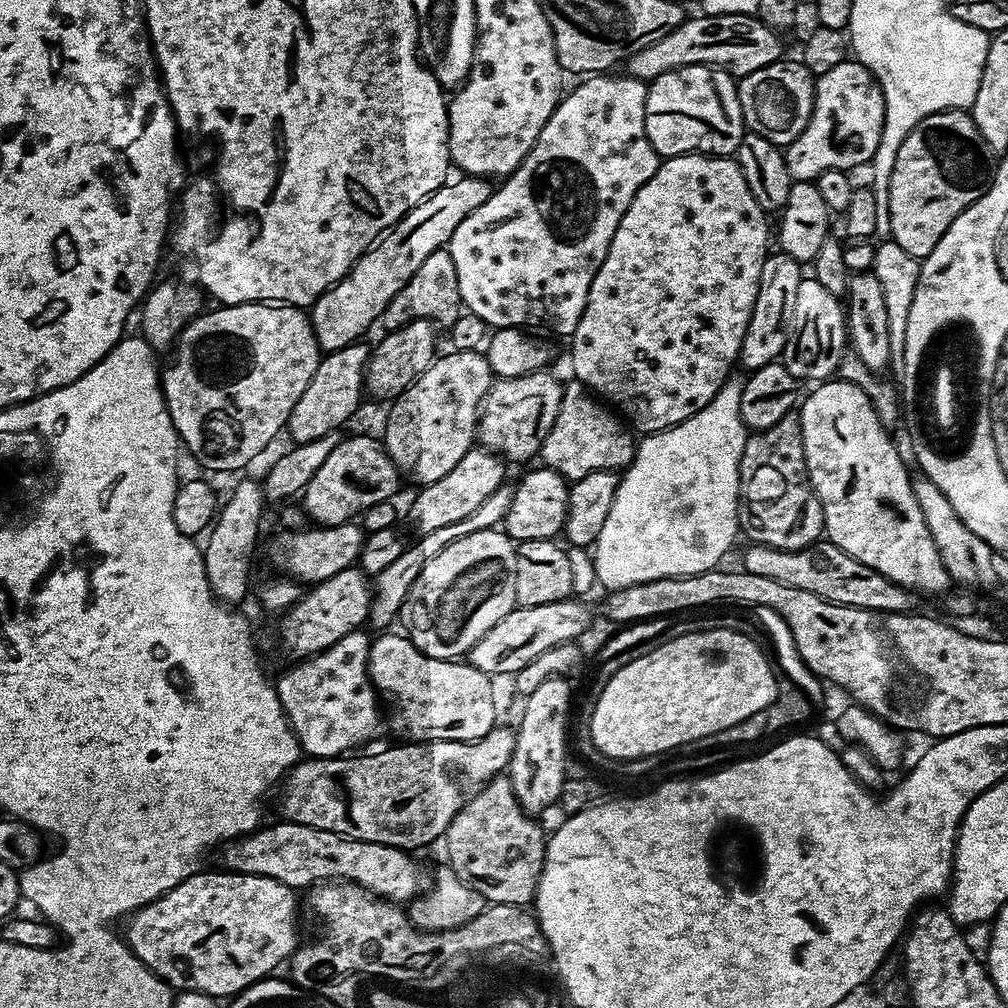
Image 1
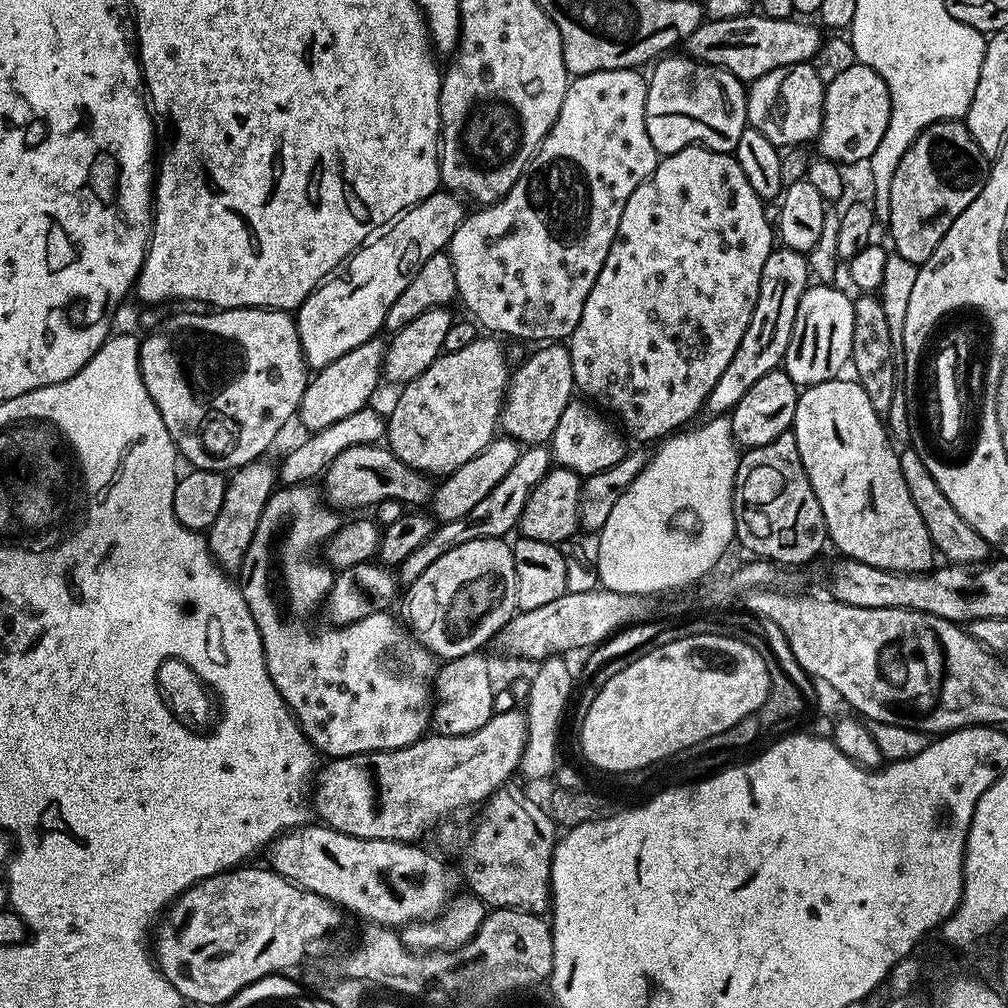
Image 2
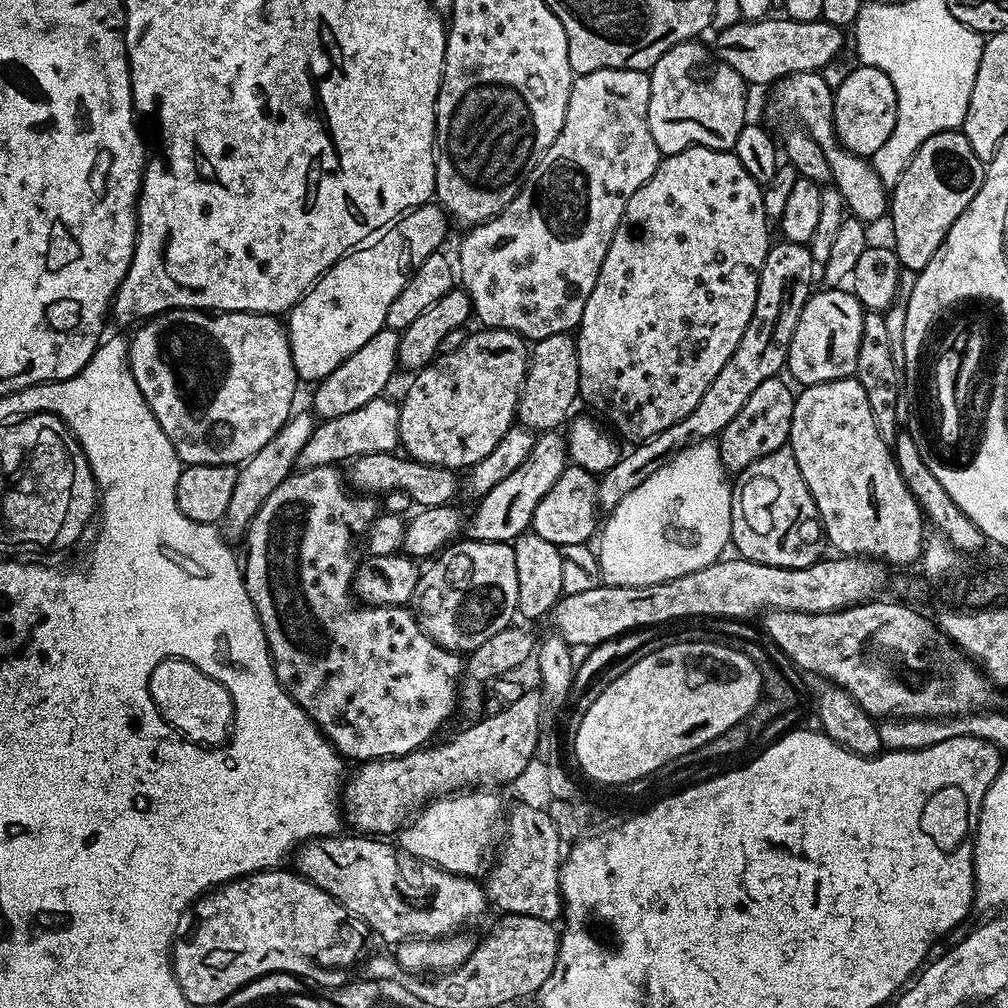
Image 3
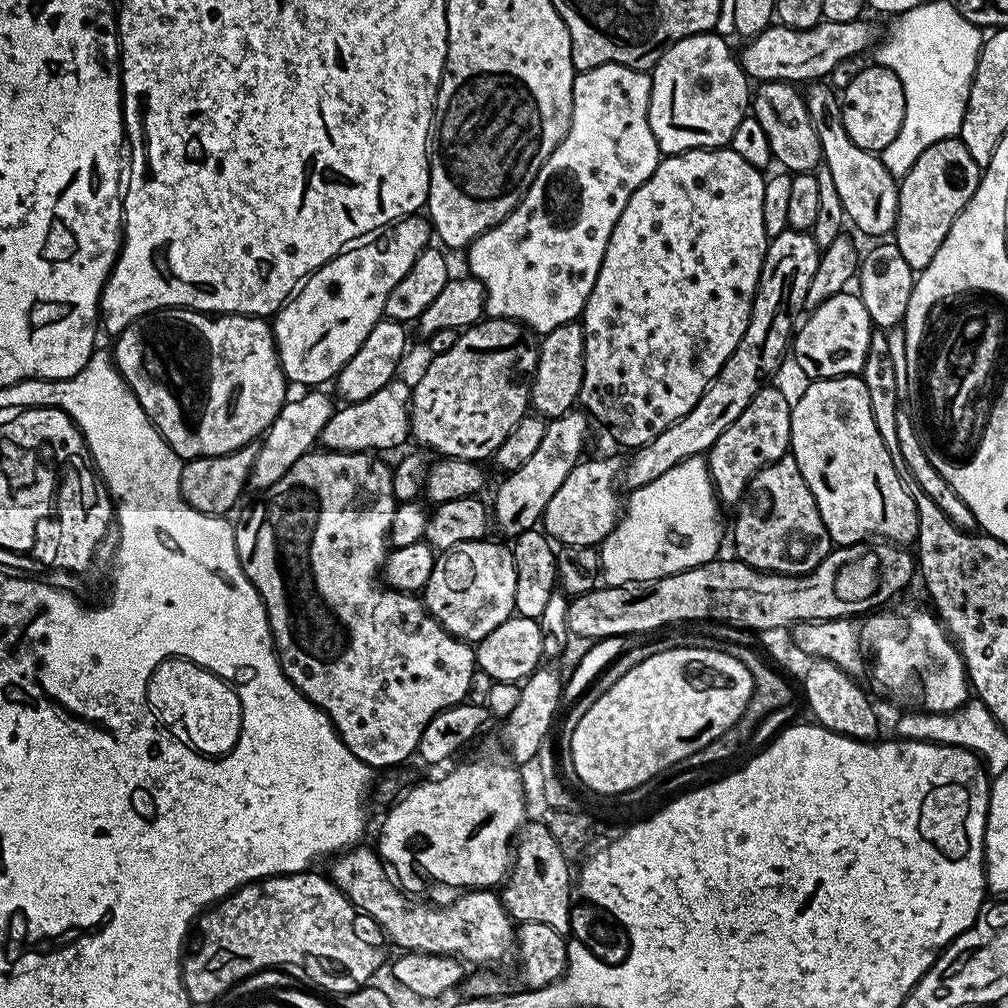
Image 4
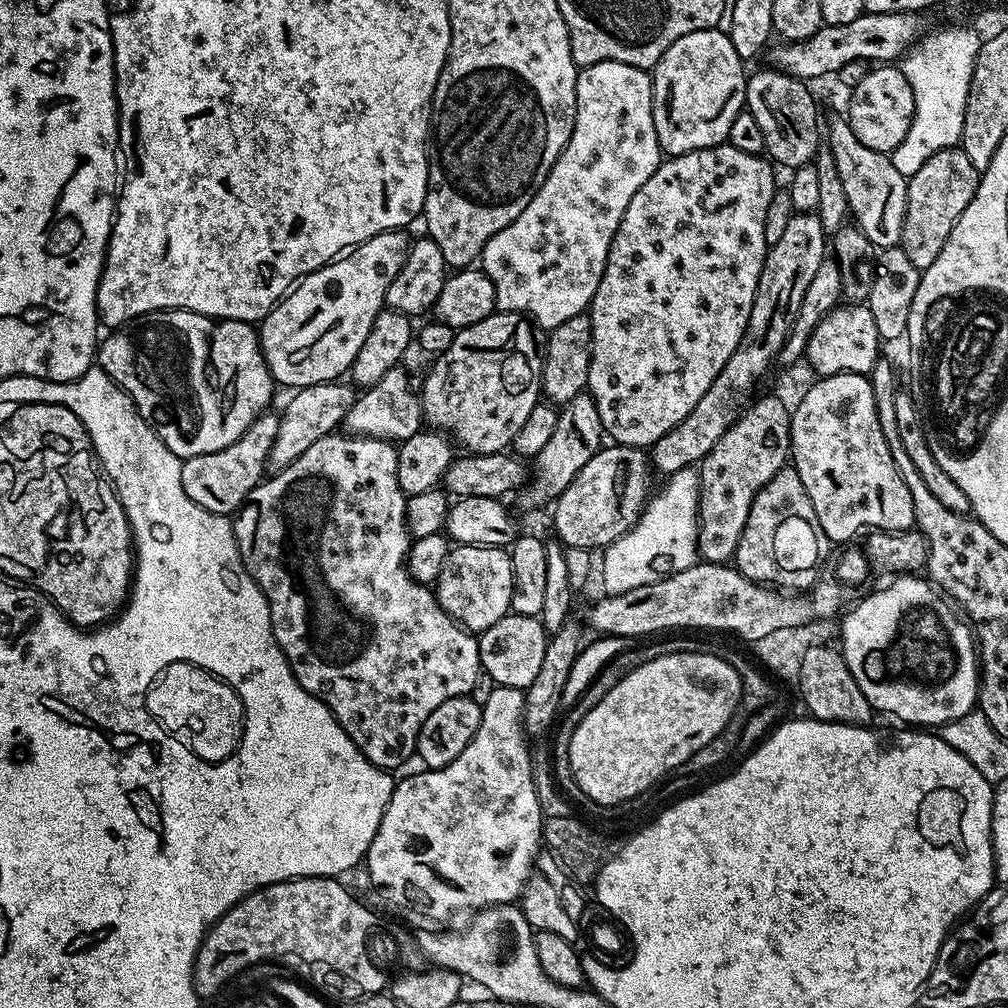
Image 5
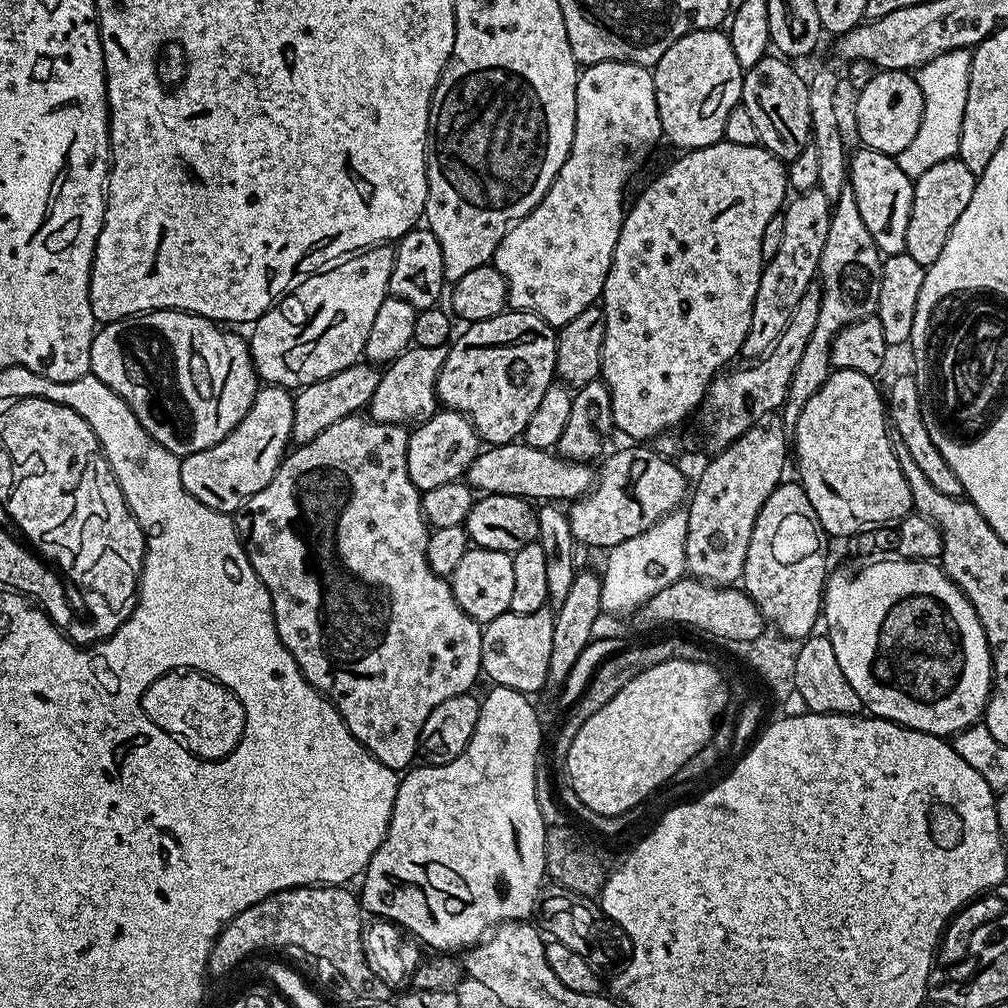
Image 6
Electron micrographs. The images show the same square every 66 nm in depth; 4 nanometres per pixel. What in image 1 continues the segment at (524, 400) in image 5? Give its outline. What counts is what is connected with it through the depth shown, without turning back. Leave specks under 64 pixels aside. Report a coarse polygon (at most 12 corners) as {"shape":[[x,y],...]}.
{"shape":[[483,351],[437,355],[391,401],[382,443],[423,486],[477,443]]}

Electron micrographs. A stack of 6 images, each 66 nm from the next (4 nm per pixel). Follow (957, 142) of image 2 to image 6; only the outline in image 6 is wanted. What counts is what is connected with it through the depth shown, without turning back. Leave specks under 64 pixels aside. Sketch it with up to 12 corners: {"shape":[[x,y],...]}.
{"shape":[[959,158],[915,177],[904,247],[936,261],[974,198]]}

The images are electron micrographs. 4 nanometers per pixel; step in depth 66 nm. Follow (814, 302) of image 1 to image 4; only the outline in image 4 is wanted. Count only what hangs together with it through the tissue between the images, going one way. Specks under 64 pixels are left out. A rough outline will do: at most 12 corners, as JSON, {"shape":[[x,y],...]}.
{"shape":[[845,290],[790,345],[809,381],[859,376],[874,325]]}

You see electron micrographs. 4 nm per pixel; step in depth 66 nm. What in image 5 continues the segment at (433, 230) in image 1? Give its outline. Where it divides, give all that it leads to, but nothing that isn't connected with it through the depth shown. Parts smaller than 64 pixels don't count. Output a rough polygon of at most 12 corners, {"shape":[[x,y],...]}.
{"shape":[[383,232],[303,277],[258,324],[277,385],[351,369],[406,262]]}

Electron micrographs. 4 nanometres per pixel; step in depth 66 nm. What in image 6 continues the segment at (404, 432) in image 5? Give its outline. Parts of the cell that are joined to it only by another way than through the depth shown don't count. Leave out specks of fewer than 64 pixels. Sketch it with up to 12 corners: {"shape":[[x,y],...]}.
{"shape":[[448,348],[404,352],[383,369],[367,411],[387,424],[425,424]]}

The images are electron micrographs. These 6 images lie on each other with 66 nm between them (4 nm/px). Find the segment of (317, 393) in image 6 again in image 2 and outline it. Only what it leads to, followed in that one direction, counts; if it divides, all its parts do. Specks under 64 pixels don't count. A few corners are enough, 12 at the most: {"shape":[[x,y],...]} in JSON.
{"shape":[[252,461],[227,477],[226,498],[206,530],[229,574],[244,567],[278,468]]}

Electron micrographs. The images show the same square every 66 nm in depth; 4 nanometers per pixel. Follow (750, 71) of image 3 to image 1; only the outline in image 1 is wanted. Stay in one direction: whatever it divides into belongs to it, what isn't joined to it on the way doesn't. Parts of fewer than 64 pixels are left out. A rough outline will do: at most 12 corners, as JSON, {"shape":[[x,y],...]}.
{"shape":[[755,14],[695,15],[631,56],[651,82],[711,64],[739,78],[785,55]]}

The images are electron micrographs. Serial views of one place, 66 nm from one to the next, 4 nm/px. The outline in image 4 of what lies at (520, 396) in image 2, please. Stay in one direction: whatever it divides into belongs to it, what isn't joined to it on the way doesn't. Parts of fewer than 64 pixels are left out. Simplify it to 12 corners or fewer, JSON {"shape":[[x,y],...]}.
{"shape":[[583,323],[543,333],[530,408],[577,407],[586,366]]}

